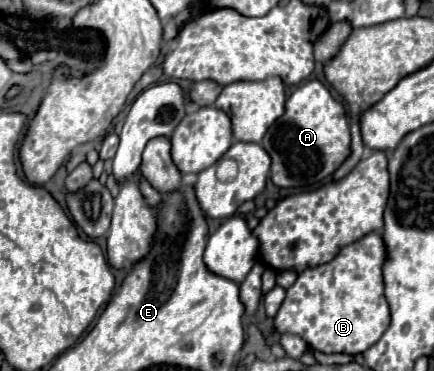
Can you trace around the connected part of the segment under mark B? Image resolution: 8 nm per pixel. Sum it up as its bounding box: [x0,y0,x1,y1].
[274,233,390,353]

